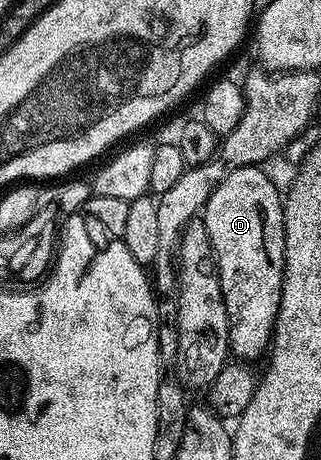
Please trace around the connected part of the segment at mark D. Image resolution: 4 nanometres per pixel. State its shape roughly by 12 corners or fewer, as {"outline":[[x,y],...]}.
{"outline":[[238,166],[200,215],[230,354],[267,353],[286,268],[283,195]]}

